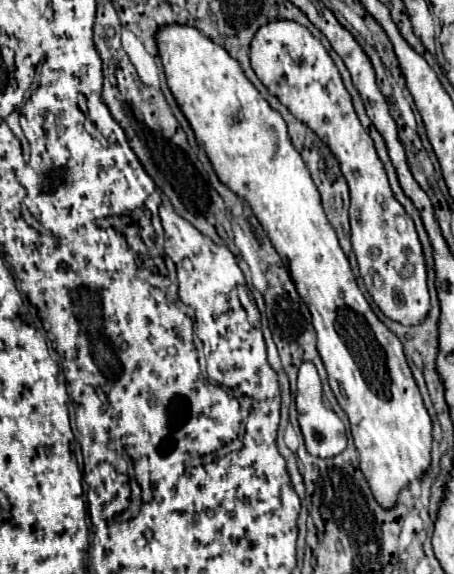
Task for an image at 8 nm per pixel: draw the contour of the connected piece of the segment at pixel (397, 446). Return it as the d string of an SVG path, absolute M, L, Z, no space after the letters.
M164 27L164 31L158 31L156 37L160 41L158 47L168 87L180 111L192 125L198 145L204 147L218 179L250 203L274 249L290 267L296 291L312 313L312 325L318 335L318 353L324 361L330 387L350 419L354 445L360 455L360 471L364 473L376 501L382 507L392 507L400 489L412 479L420 479L428 469L432 445L432 421L406 363L400 339L376 317L356 285L348 257L340 247L334 227L326 219L320 193L306 163L290 141L282 115L268 105L268 101L256 91L256 87L242 73L240 65L226 51L194 27Z

